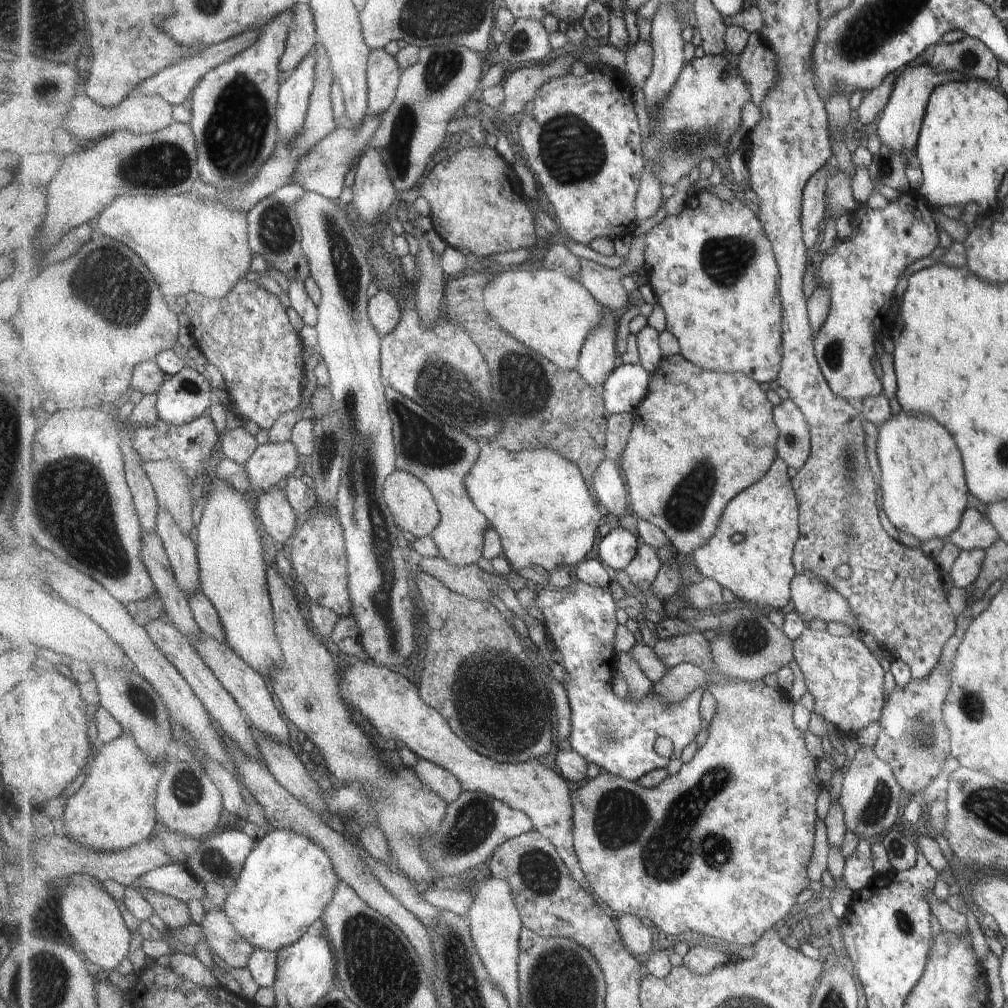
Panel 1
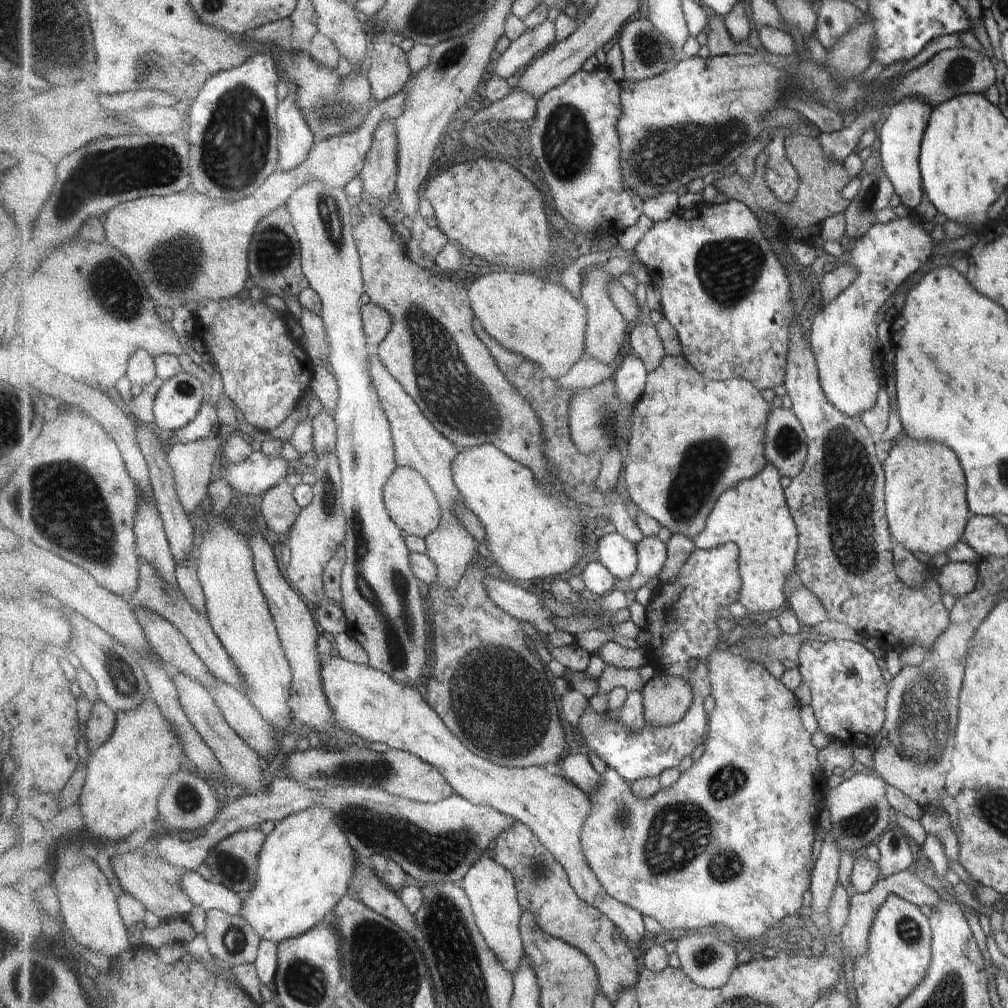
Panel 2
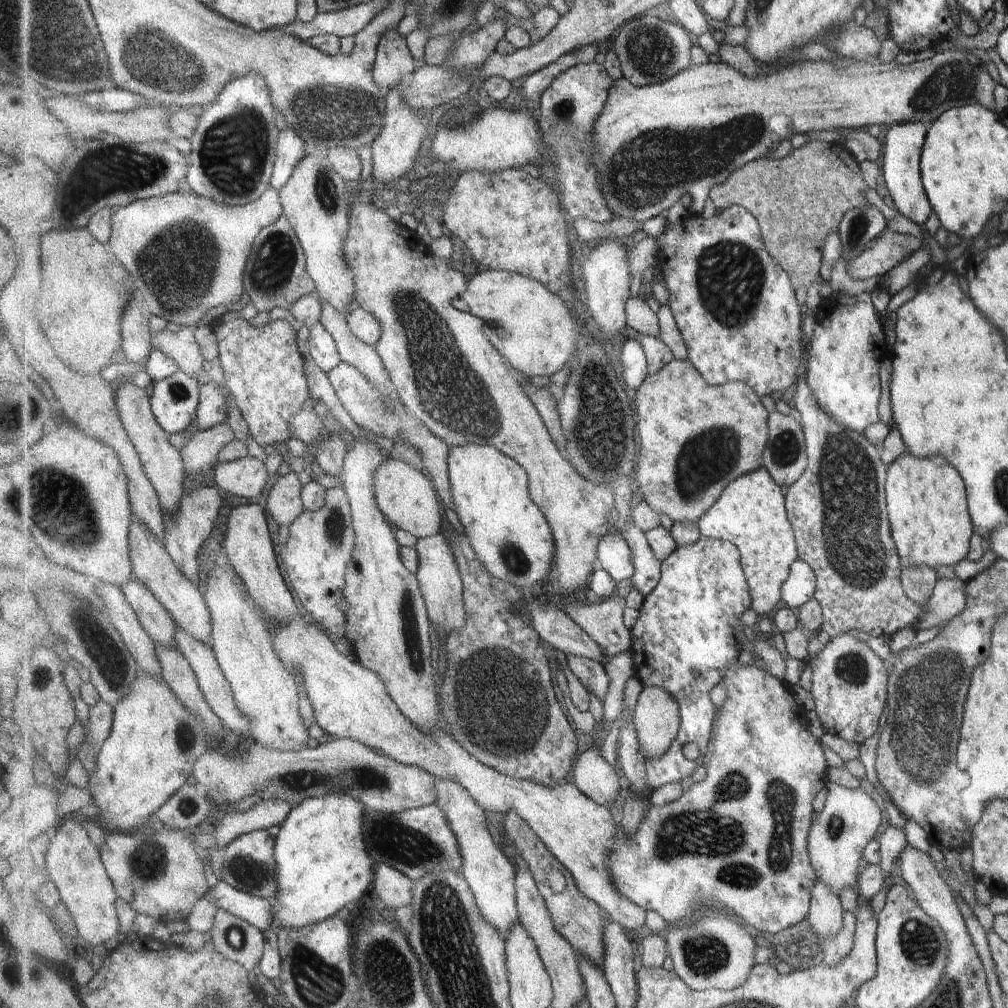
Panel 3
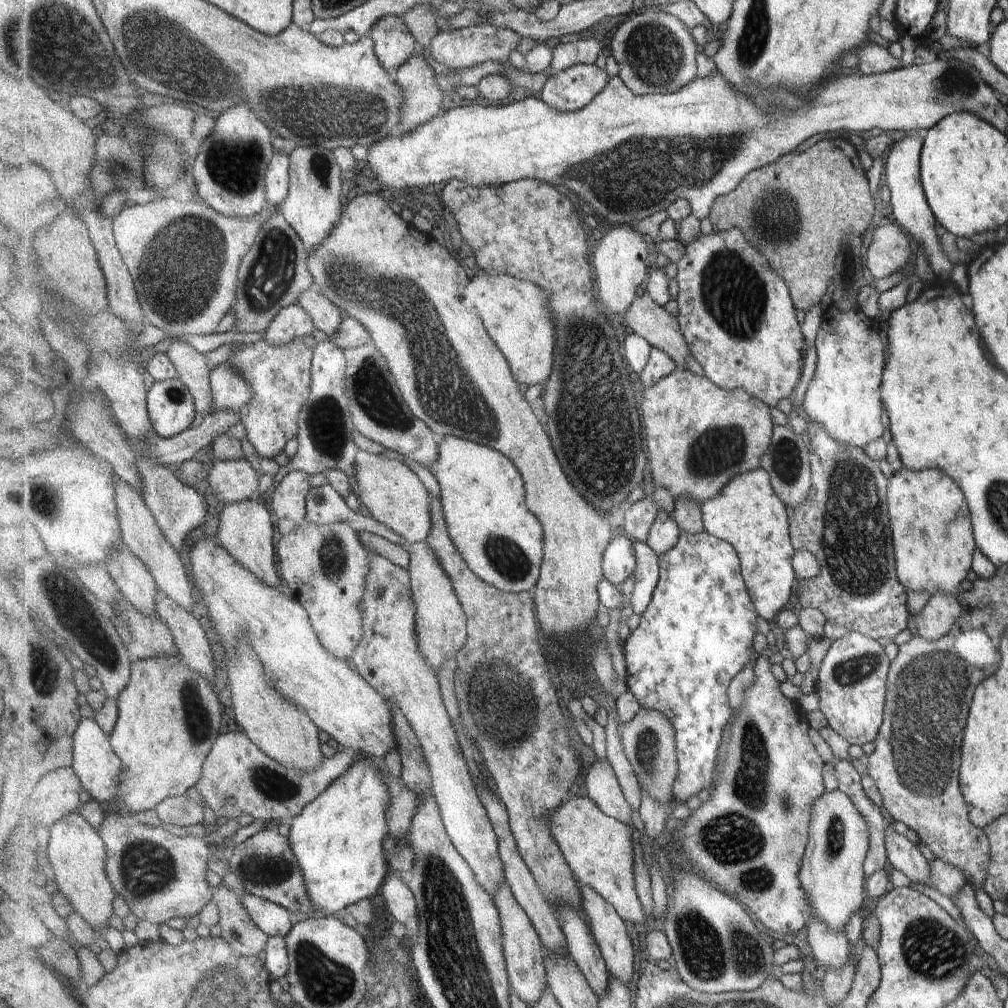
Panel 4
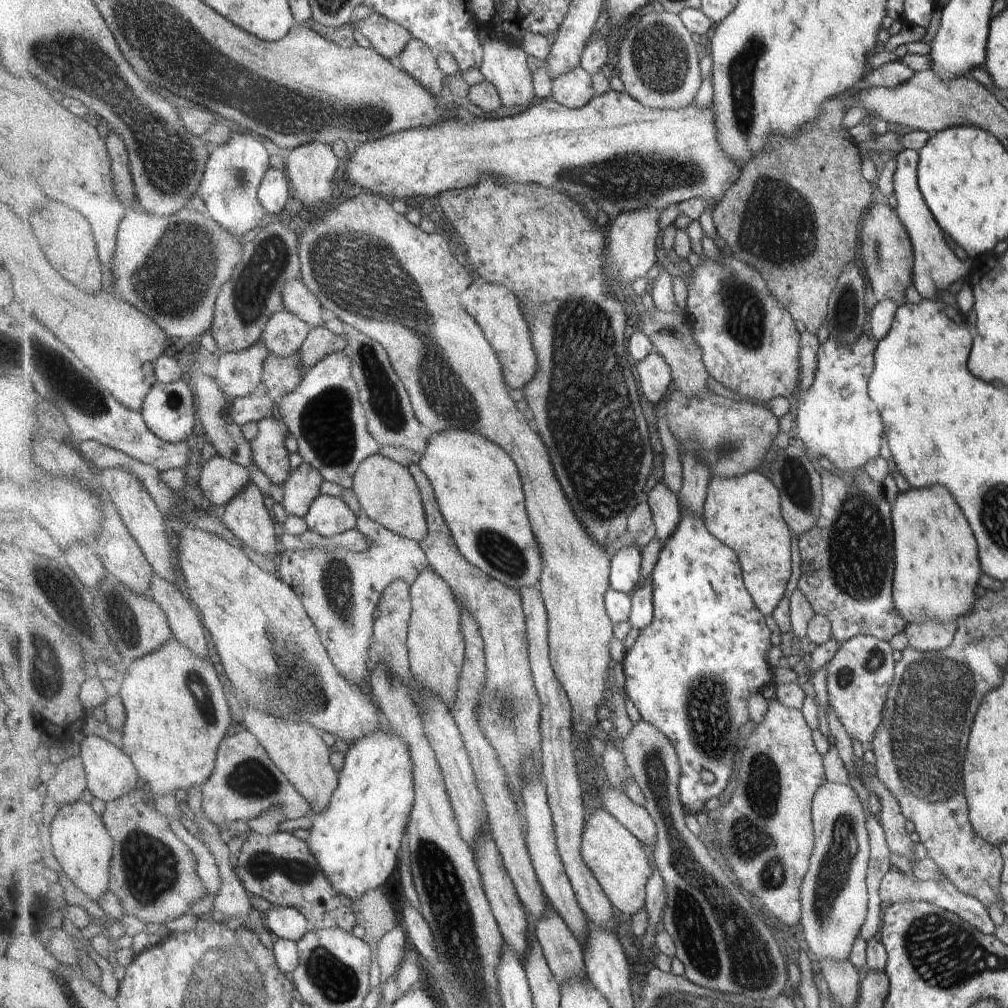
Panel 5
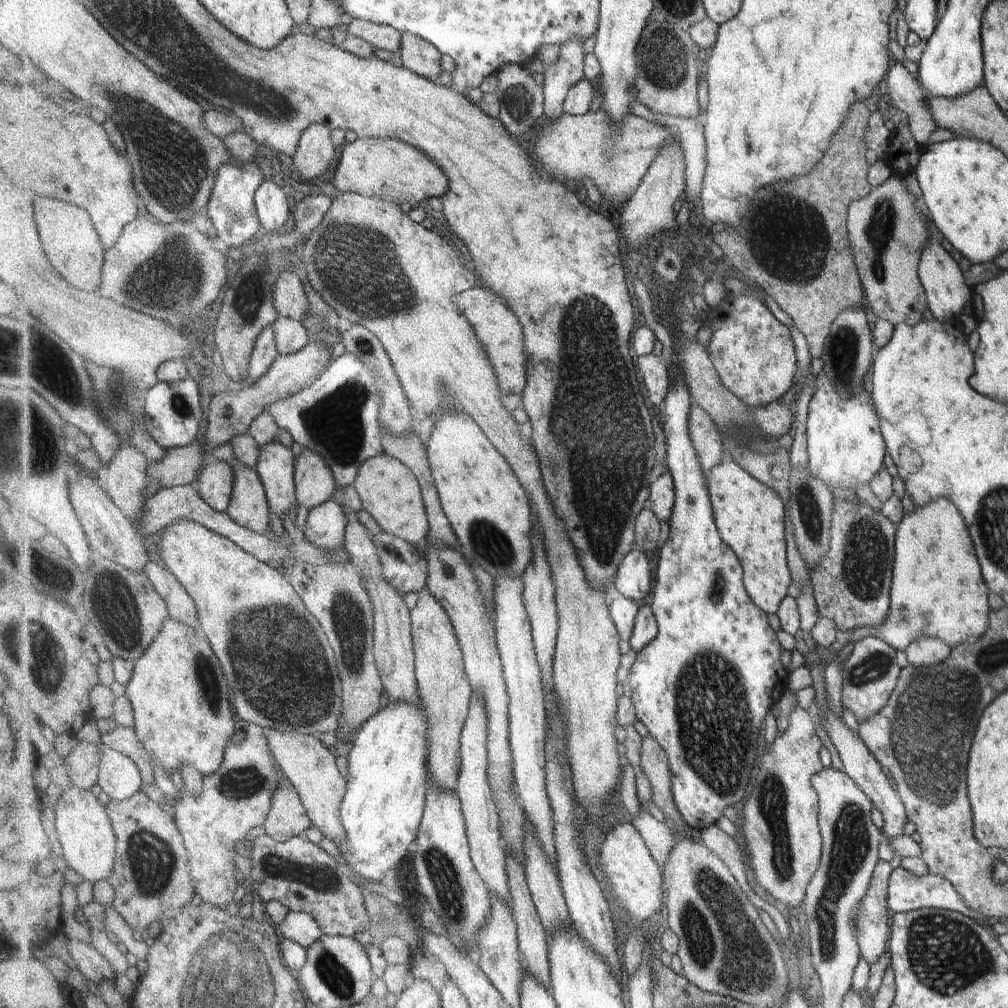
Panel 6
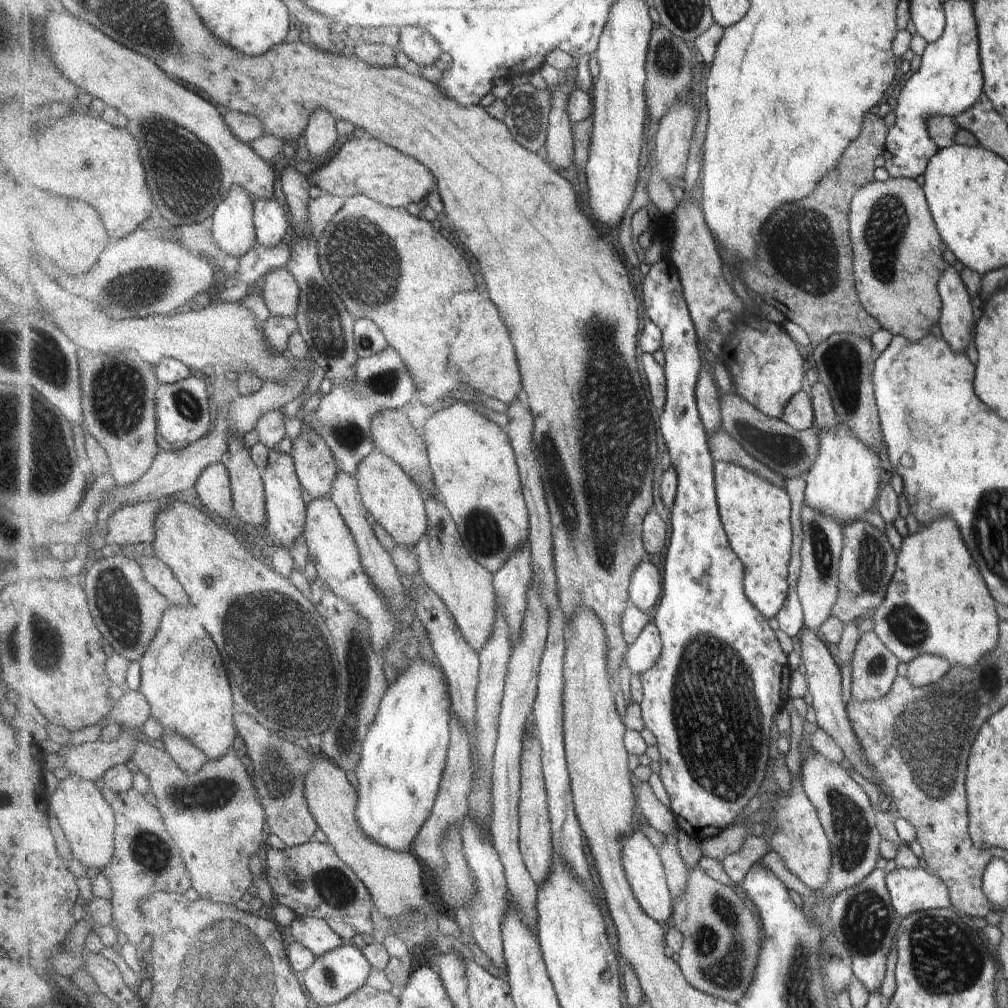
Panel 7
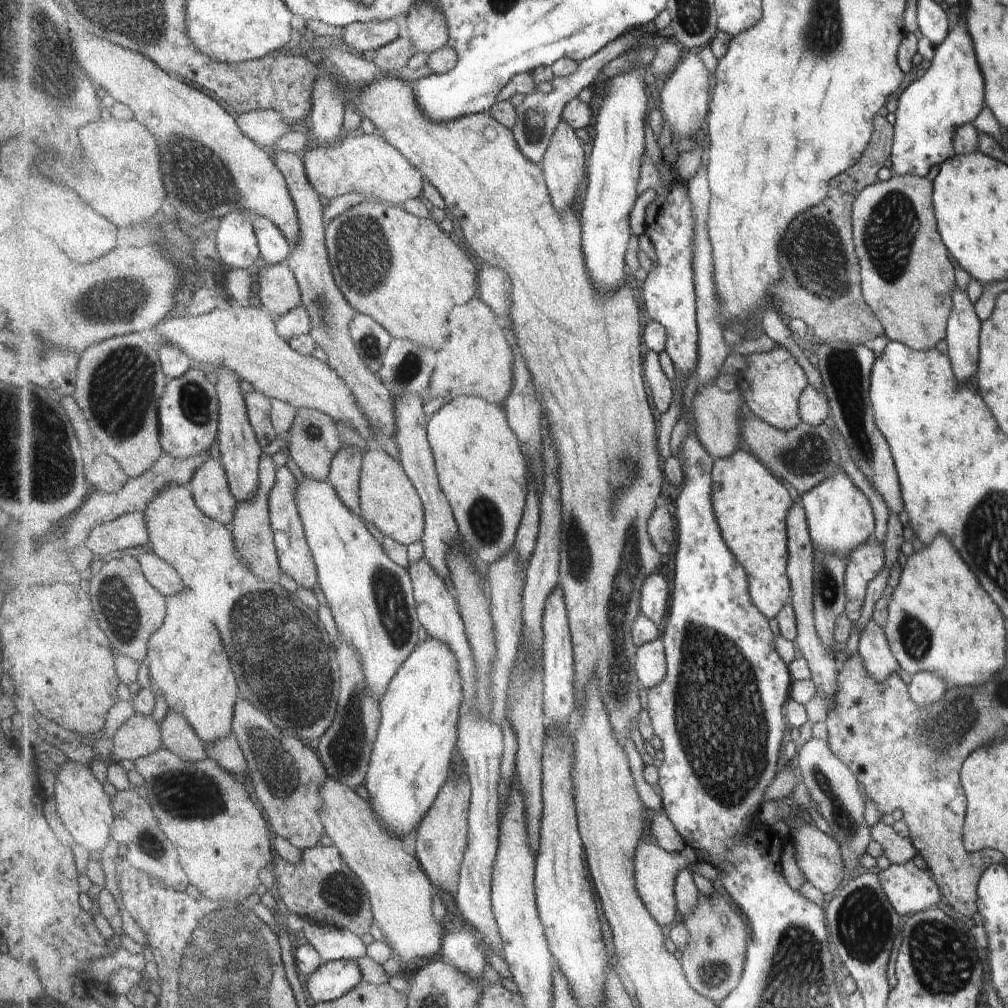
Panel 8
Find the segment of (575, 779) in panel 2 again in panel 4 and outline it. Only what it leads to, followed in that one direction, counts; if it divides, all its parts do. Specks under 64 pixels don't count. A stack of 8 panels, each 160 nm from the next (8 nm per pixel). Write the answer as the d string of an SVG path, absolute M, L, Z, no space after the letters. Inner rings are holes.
M596 756L594 764L587 771L584 781L589 797L605 814L632 827L633 810L623 796L623 790L617 782L610 761L602 761L599 756Z

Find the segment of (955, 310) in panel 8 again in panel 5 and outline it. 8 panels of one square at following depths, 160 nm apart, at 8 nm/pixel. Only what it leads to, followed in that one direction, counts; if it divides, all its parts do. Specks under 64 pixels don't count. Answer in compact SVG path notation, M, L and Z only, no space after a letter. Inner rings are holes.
M909 149L893 150L895 172L893 173L892 193L896 198L895 214L908 234L912 246L912 283L921 296L928 301L941 301L941 292L946 291L958 278L967 279L971 267L969 258L960 261L943 240L943 232L938 227L929 209L925 206L923 197L917 188L916 164L918 152Z

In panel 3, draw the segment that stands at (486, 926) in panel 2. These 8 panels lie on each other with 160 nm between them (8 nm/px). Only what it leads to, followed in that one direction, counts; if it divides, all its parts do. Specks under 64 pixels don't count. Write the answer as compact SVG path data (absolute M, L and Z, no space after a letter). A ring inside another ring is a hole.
M436 777L436 793L439 808L445 813L451 828L457 837L463 859L462 873L466 876L479 910L484 917L496 926L505 938L513 925L520 920L516 899L516 868L508 856L495 844L485 822L487 816L482 806L471 796L471 793L453 779Z

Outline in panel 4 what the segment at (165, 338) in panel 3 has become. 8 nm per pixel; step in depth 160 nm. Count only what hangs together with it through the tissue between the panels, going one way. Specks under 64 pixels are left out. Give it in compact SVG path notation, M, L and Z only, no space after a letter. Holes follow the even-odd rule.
M183 340L172 342L167 354L177 367L180 378L186 383L189 392L192 392L195 412L200 413L202 417L213 412L214 392L209 370L211 364L206 355L200 354Z

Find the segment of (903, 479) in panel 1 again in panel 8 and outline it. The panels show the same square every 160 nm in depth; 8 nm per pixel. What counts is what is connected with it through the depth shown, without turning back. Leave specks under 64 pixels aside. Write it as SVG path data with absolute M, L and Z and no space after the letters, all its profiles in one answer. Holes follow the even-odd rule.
M935 535L932 541L923 547L919 552L914 552L906 558L906 564L901 569L897 586L894 588L892 595L888 602L886 623L882 627L888 647L897 661L899 668L905 670L910 675L925 671L934 674L937 678L942 681L945 680L947 688L951 686L955 687L967 687L977 686L985 684L989 681L996 673L998 673L1004 665L1004 638L1006 637L1005 629L1003 628L1003 617L999 614L997 606L991 602L991 598L983 592L983 588L979 586L979 582L975 580L975 576L969 572L969 568L963 564L963 560L957 556L957 551L949 544L949 540L943 535Z

